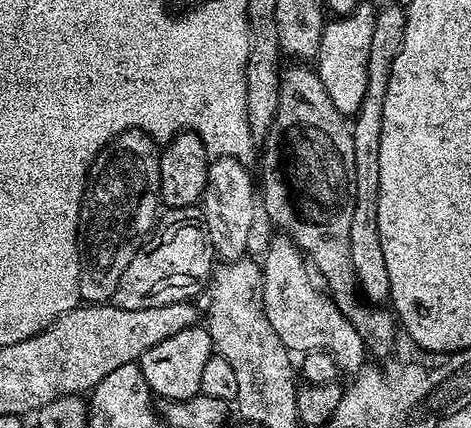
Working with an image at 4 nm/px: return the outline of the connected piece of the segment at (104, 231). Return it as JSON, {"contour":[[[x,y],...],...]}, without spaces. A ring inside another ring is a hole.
{"contour":[[[125,129],[95,155],[89,165],[77,232],[81,246],[79,295],[85,303],[112,302],[119,275],[137,254],[159,220],[161,155],[158,142],[141,129]]]}

